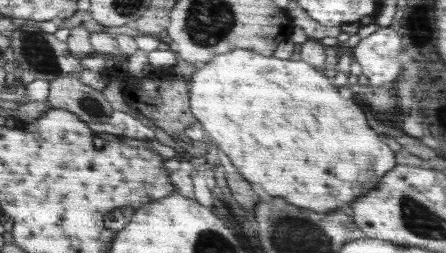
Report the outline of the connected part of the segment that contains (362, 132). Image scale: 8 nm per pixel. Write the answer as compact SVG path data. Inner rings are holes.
M236 49L199 66L202 68L189 80L192 115L203 124L217 148L232 160L242 178L260 184L270 196L288 198L294 206L316 212L332 212L374 190L381 178L395 168L394 152L366 124L364 112L353 100L344 100L338 88L310 63Z

